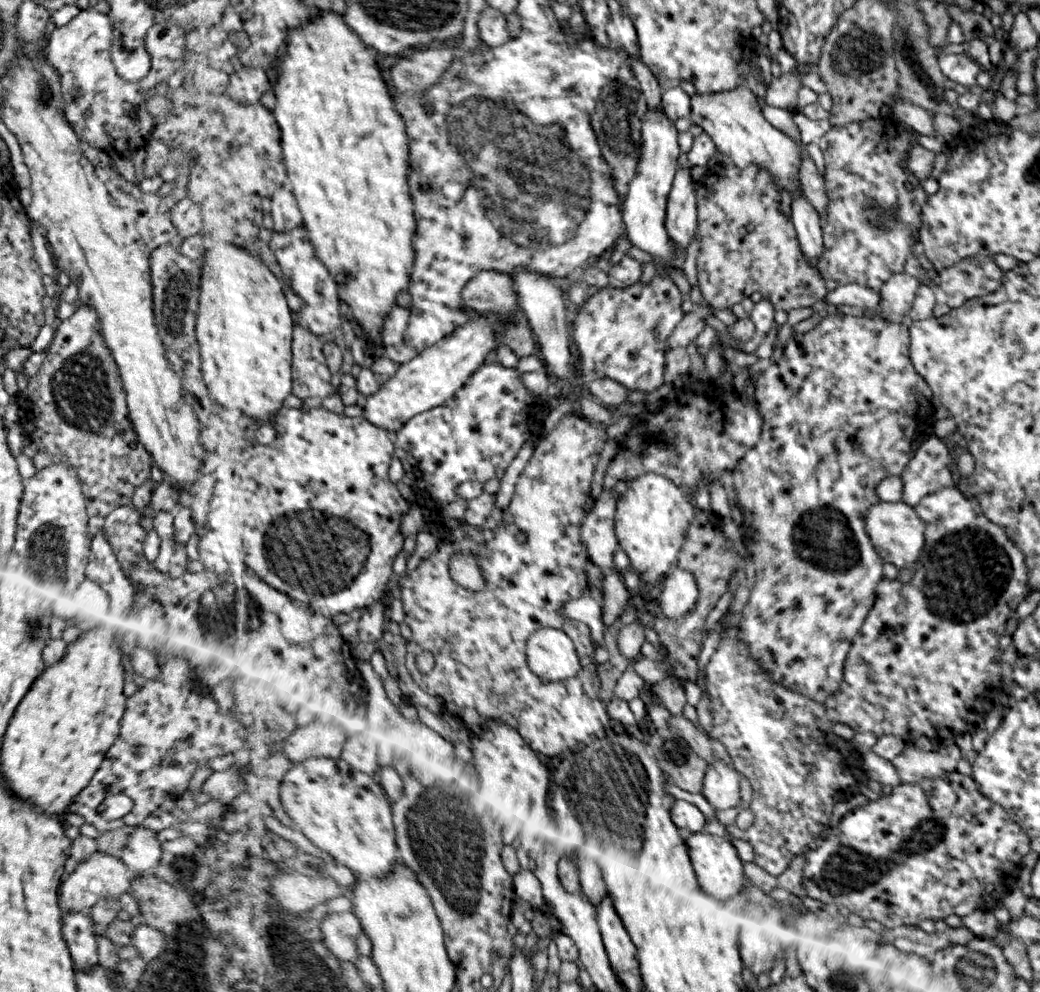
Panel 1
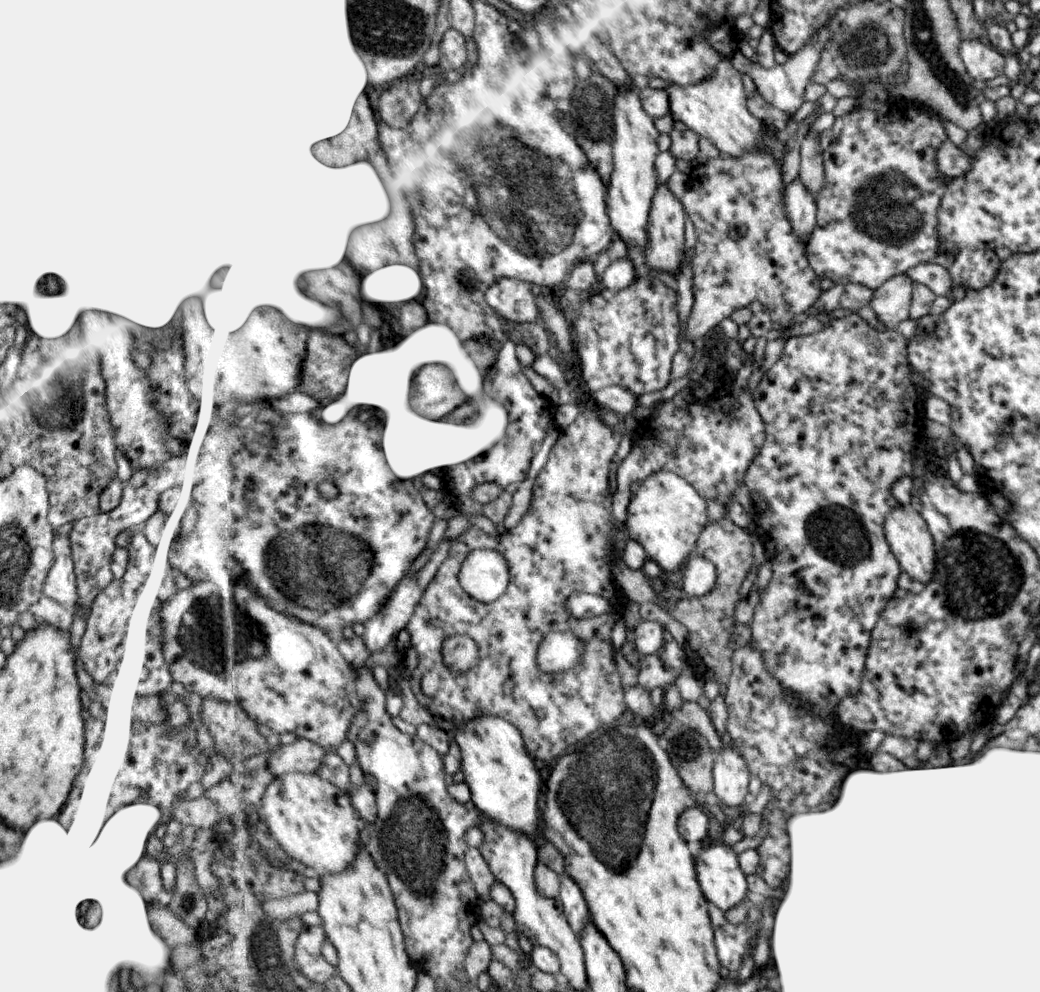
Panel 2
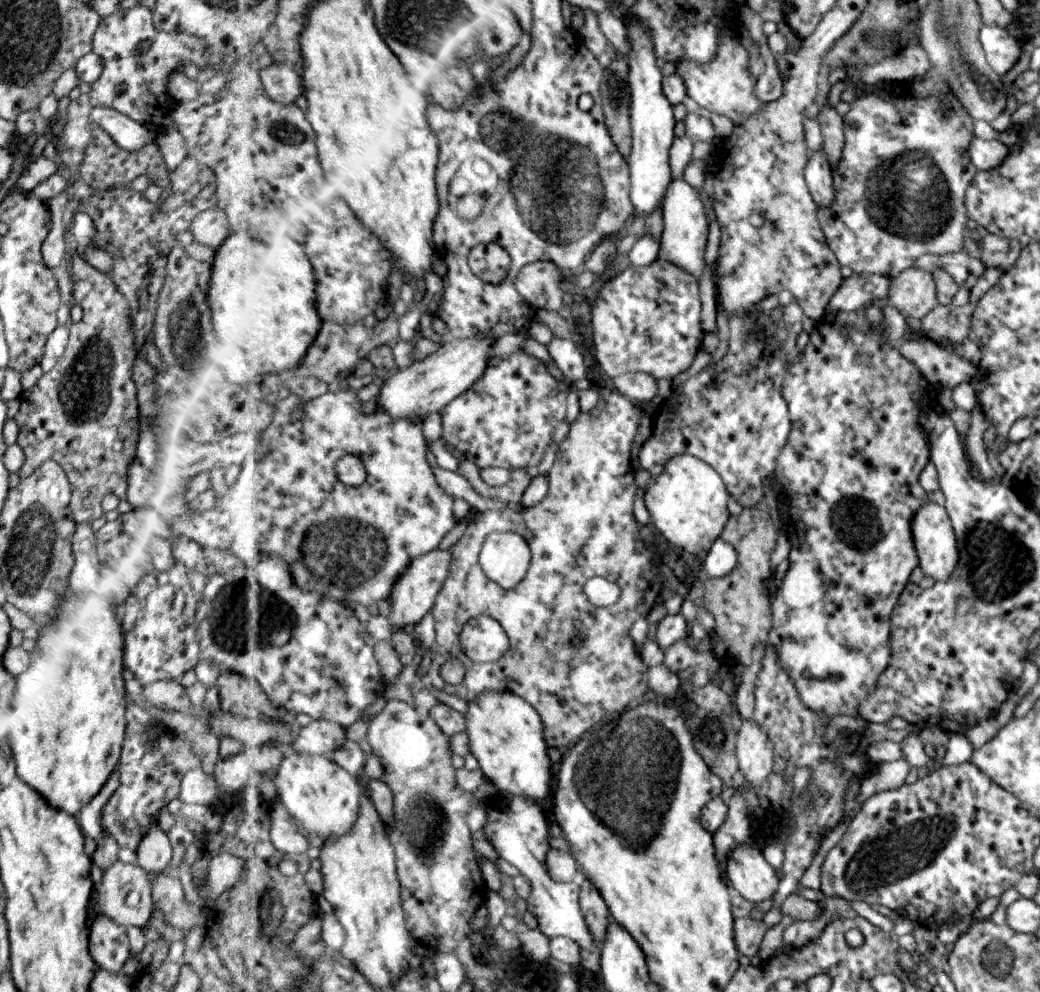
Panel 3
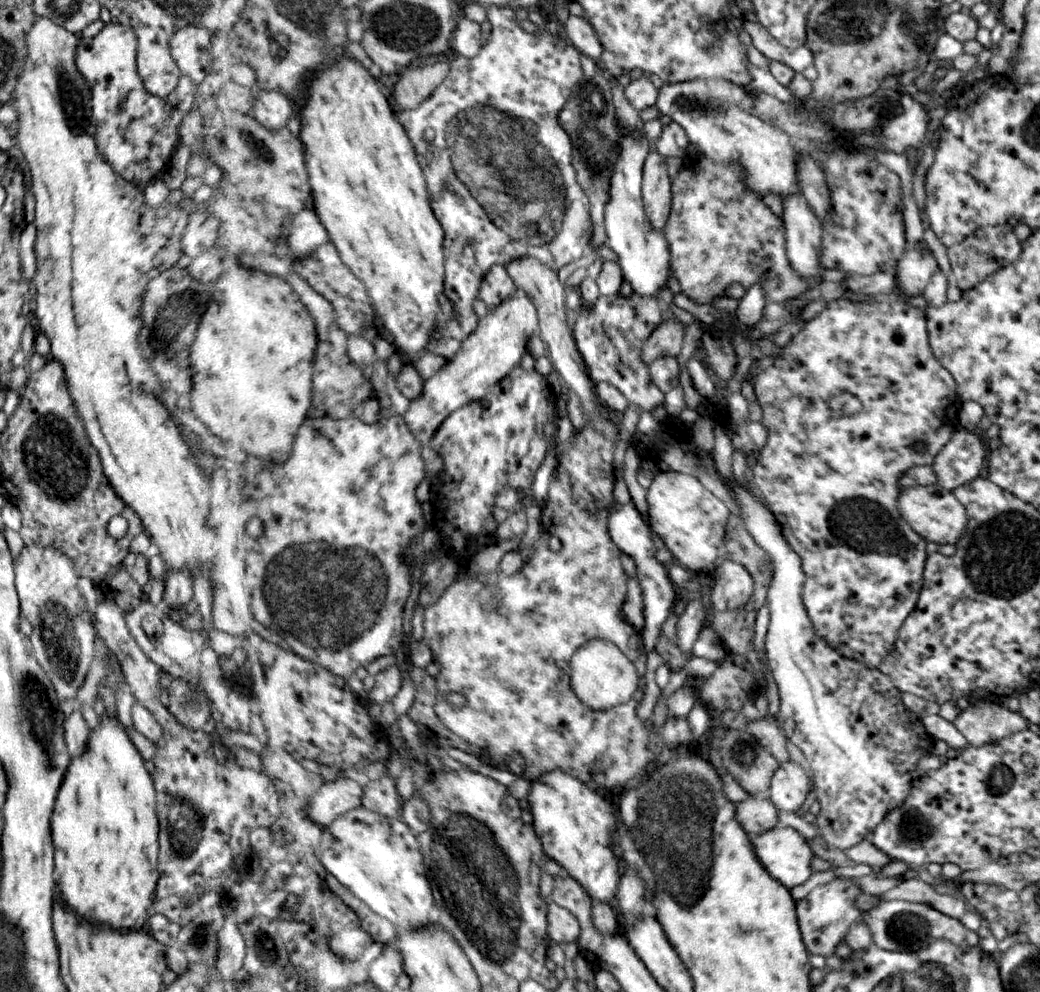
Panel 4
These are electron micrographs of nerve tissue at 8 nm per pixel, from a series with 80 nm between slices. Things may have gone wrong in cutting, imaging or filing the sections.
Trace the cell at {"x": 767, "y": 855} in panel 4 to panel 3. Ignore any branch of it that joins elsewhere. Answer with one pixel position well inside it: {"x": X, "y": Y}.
{"x": 749, "y": 873}

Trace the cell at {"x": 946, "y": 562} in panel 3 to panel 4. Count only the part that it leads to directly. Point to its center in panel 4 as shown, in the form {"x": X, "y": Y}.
{"x": 932, "y": 510}

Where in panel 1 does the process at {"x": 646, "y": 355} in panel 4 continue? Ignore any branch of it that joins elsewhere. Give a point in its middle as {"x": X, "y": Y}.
{"x": 747, "y": 202}

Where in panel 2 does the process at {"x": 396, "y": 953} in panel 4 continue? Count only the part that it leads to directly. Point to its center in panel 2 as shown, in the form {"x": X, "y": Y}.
{"x": 309, "y": 960}

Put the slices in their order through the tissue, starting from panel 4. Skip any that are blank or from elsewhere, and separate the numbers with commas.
4, 1, 2, 3

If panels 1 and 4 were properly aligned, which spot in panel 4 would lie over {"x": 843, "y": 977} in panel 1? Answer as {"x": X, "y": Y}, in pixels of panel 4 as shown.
{"x": 911, "y": 922}

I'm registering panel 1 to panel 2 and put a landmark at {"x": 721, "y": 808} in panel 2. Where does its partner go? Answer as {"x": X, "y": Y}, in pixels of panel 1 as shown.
{"x": 718, "y": 805}

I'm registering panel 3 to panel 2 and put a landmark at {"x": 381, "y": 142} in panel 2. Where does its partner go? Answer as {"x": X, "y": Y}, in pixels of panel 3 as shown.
{"x": 429, "y": 118}

